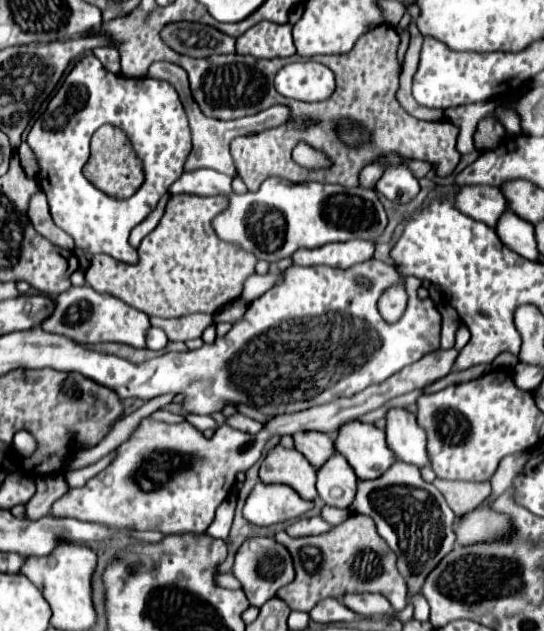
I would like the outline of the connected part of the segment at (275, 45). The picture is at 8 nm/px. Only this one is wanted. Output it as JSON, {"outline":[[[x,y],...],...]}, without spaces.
{"outline":[[[259,22],[237,38],[237,54],[251,54],[255,58],[287,58],[295,54],[291,38],[291,24]]]}

